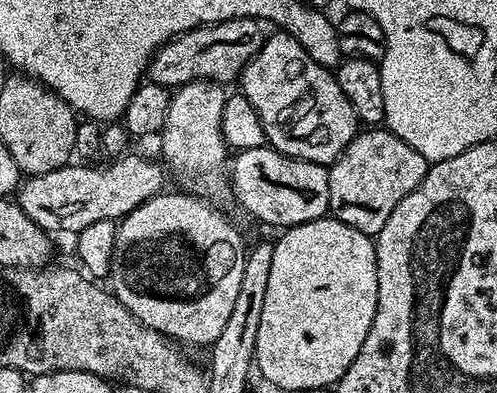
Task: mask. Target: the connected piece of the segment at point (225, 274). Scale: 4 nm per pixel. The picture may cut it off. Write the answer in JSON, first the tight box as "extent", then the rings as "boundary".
{"extent":[109,191,247,347],"boundary":[[[186,191],[174,192],[158,193],[118,222],[109,289],[141,324],[153,327],[184,346],[210,347],[217,335],[225,331],[225,323],[237,304],[247,249],[234,223],[221,210],[214,209],[210,200]]]}

